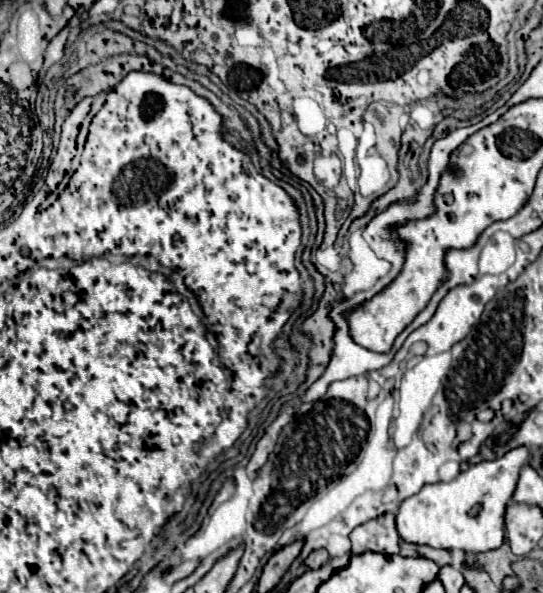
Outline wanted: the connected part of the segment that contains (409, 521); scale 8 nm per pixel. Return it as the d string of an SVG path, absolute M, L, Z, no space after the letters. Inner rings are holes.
M515 448L493 462L469 466L449 482L425 484L421 492L403 500L395 514L401 540L443 550L461 550L465 554L481 554L501 548L505 540L505 508L513 500L517 476L527 464L527 456L527 448Z

